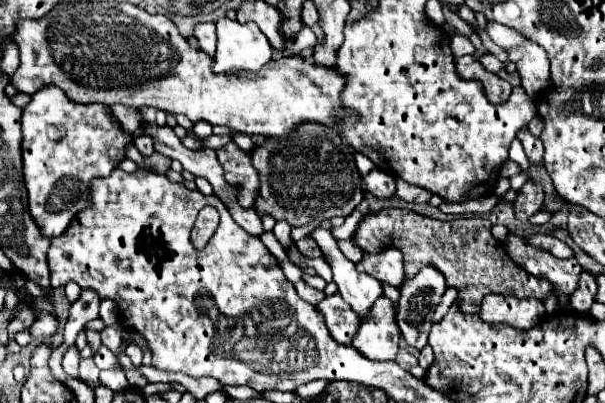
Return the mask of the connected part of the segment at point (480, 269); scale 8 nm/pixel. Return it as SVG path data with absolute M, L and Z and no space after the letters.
M390 208L366 214L354 234L354 244L366 254L382 252L386 246L398 248L404 254L406 278L416 276L424 264L436 266L436 270L444 274L448 288L458 290L458 308L466 314L476 314L480 310L480 300L486 294L512 294L518 298L532 296L538 300L546 294L554 294L548 280L530 276L506 254L504 244L494 240L490 228L492 222L486 218L456 218L452 222L440 222L408 210Z

